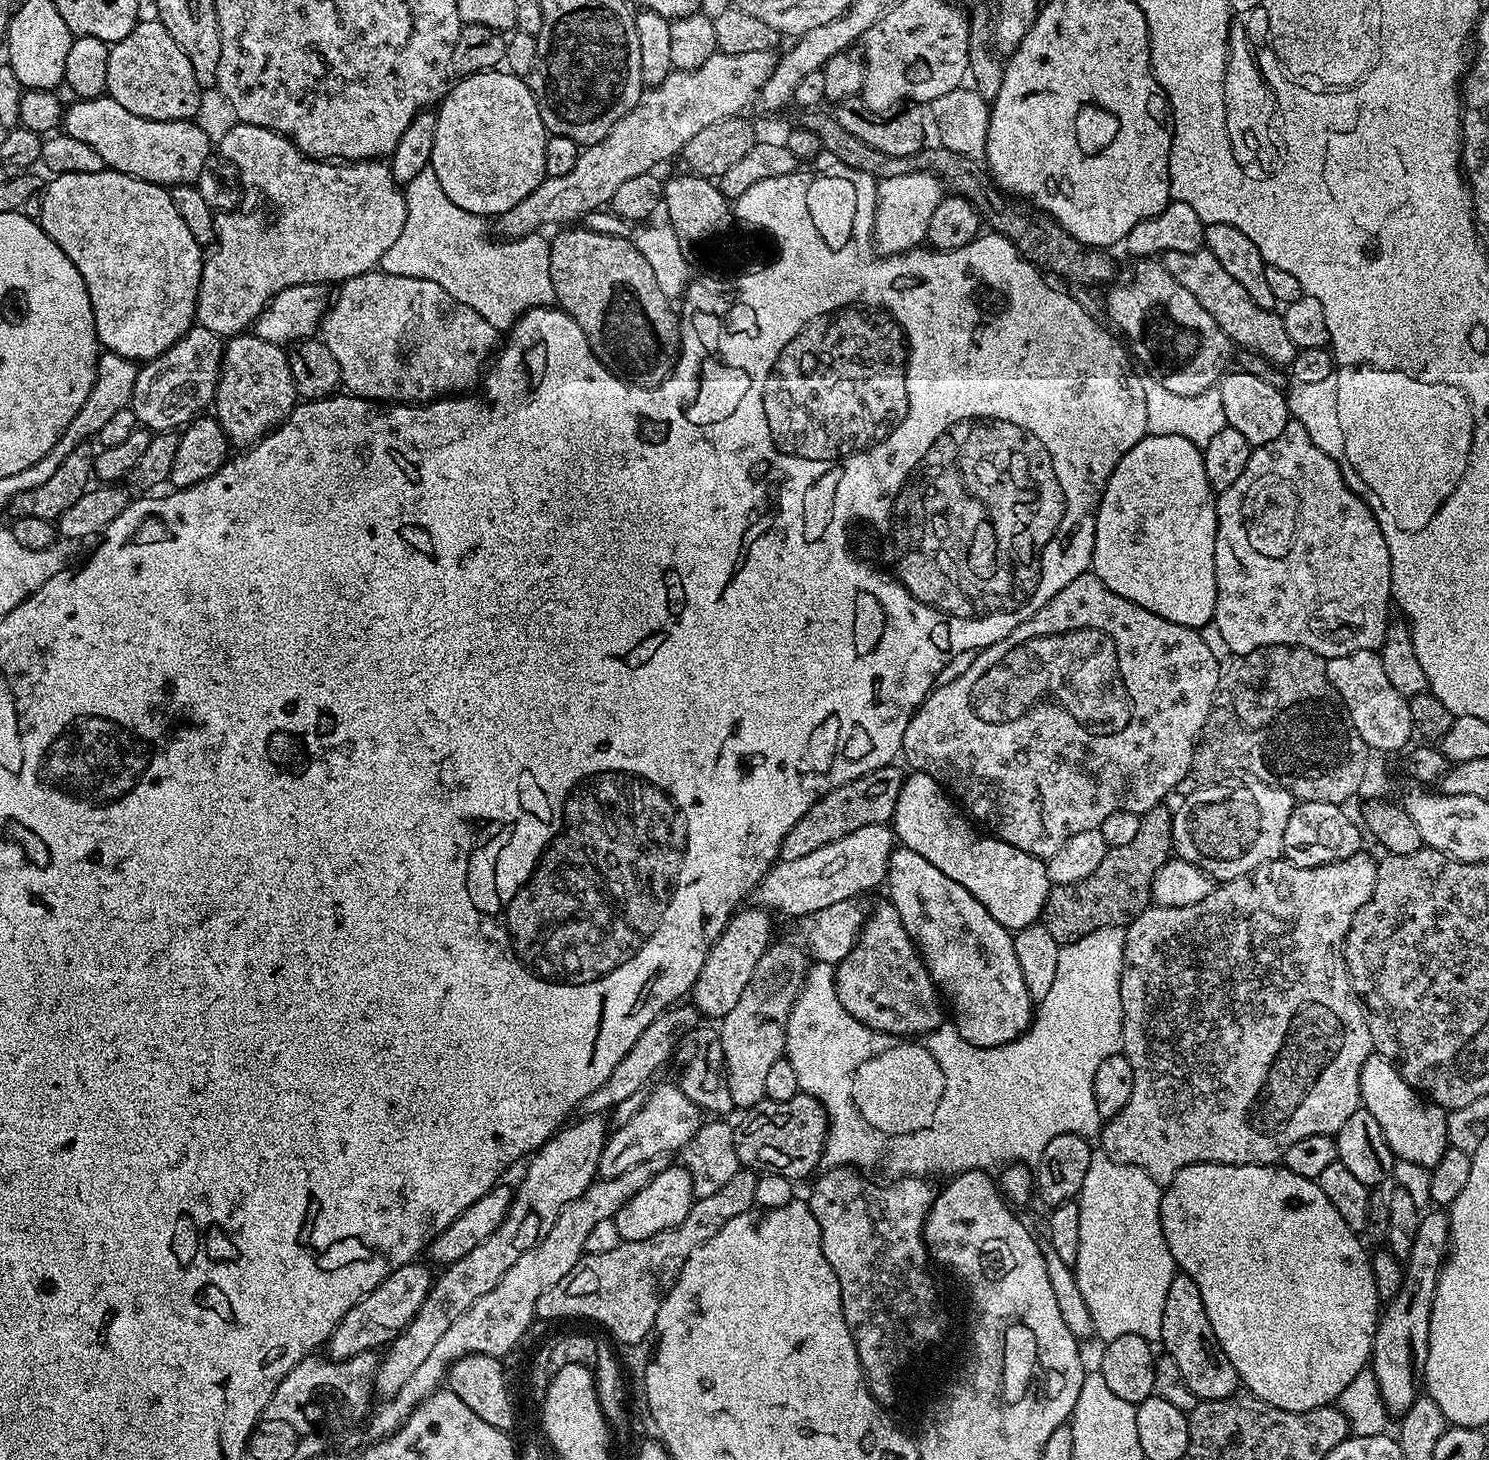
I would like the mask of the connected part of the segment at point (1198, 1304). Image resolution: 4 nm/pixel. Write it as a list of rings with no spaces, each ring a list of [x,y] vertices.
[[[1178,1274],[1170,1282],[1166,1306],[1162,1309],[1159,1343],[1164,1344],[1163,1351],[1174,1358],[1178,1370],[1182,1370],[1182,1378],[1186,1378],[1186,1386],[1194,1390],[1197,1401],[1221,1400],[1238,1391],[1240,1376],[1234,1366],[1230,1366],[1226,1350],[1218,1346],[1218,1338],[1214,1338],[1214,1326],[1210,1326],[1210,1318],[1206,1318],[1206,1306],[1202,1306],[1202,1294],[1198,1294],[1194,1278]]]

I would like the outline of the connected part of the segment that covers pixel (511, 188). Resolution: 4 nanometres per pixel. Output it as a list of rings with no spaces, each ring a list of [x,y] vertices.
[[[509,70],[476,72],[457,79],[439,101],[430,167],[438,174],[438,182],[442,182],[442,190],[446,190],[446,198],[450,198],[454,206],[462,206],[462,210],[475,216],[498,218],[506,210],[518,206],[518,202],[546,178],[544,167],[549,135],[527,79]]]

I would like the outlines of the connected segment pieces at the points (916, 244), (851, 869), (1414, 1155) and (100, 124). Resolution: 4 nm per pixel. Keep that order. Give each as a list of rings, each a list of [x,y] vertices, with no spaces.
[[[916,172],[901,174],[898,177],[884,178],[876,185],[876,217],[872,223],[871,243],[876,243],[877,253],[884,256],[897,256],[900,252],[909,252],[911,248],[919,248],[925,243],[930,217],[938,206],[940,199],[945,196],[946,188],[940,177],[931,172]]]
[[[888,824],[861,826],[859,830],[854,830],[854,834],[846,834],[846,838],[838,838],[838,842],[826,842],[826,846],[818,846],[818,850],[813,850],[803,858],[780,860],[773,864],[756,888],[755,903],[773,913],[785,912],[788,916],[803,918],[818,910],[826,910],[826,906],[834,906],[834,902],[856,900],[859,892],[866,892],[870,888],[878,887],[879,884],[881,887],[885,883],[893,847],[894,832]]]
[[[1373,1054],[1366,1058],[1360,1075],[1360,1102],[1370,1114],[1374,1114],[1374,1122],[1382,1126],[1382,1134],[1386,1134],[1386,1142],[1397,1161],[1405,1160],[1430,1170],[1450,1147],[1448,1112],[1410,1087],[1402,1074],[1398,1074],[1396,1065],[1385,1056]]]
[[[107,94],[89,100],[76,98],[71,102],[72,105],[69,103],[63,109],[63,131],[86,142],[86,146],[94,146],[111,171],[161,186],[192,184],[198,180],[210,155],[210,141],[196,122],[142,118],[130,114],[126,106],[114,102]]]

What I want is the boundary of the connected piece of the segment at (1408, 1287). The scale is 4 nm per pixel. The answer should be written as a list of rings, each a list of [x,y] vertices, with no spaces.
[[[1428,1210],[1421,1215],[1414,1246],[1403,1265],[1404,1281],[1401,1289],[1392,1300],[1383,1305],[1380,1323],[1376,1325],[1370,1370],[1378,1382],[1382,1402],[1396,1418],[1404,1416],[1418,1397],[1418,1385],[1428,1357],[1430,1310],[1440,1281],[1440,1272],[1450,1255],[1449,1234],[1447,1211]]]

